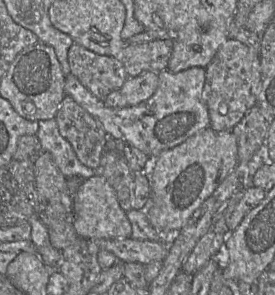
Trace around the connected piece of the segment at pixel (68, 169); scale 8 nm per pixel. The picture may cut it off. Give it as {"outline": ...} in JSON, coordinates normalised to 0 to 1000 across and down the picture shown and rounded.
{"outline":[[[200,400],[138,410],[135,464],[153,512],[178,515],[193,549],[236,600],[284,597],[313,610],[360,593],[349,573],[298,556],[280,536],[258,488],[222,461]]]}

